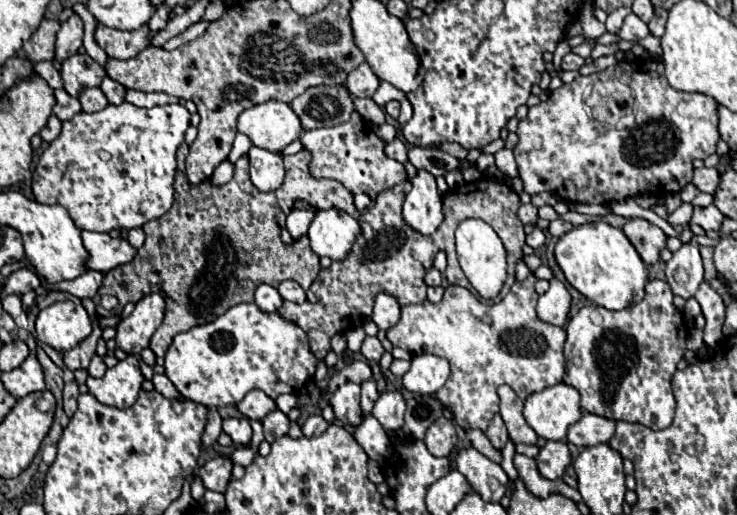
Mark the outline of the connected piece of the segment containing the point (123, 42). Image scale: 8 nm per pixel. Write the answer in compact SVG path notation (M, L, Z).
M104 25L96 27L96 43L108 53L112 59L130 59L136 57L144 47L148 47L150 37L154 33L148 27L140 27L140 31L116 31Z

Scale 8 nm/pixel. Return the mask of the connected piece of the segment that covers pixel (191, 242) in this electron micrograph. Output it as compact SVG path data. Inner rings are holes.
M182 143L176 153L176 199L170 211L142 227L146 233L146 243L138 249L138 255L132 263L116 267L104 275L102 295L114 295L118 299L118 307L106 311L100 305L100 291L92 299L96 303L98 315L102 317L120 315L128 301L136 303L144 293L160 291L164 297L170 297L172 301L186 307L186 313L190 315L168 315L160 331L152 335L150 349L156 353L156 357L166 355L172 339L178 333L210 323L234 305L250 303L254 299L254 289L262 283L278 287L280 281L292 279L302 289L308 289L314 283L322 267L320 257L308 247L308 241L298 239L290 245L284 245L280 239L280 215L290 213L300 197L308 197L308 203L316 209L336 207L351 216L356 215L354 195L340 181L318 179L310 173L312 155L306 149L284 157L286 179L282 187L272 193L262 193L252 185L247 155L234 165L234 177L226 185L214 187L210 181L204 181L192 187L184 177L186 155L188 145ZM192 231L198 231L198 235L192 235ZM266 263L272 263L272 269Z

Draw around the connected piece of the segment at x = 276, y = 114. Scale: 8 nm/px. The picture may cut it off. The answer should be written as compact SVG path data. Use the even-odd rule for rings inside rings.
M268 101L240 113L238 131L256 147L280 153L286 145L300 137L302 127L298 115L288 103Z

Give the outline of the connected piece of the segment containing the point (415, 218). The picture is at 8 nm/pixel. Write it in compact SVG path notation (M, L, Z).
M420 169L418 175L412 179L412 191L406 195L406 201L404 201L404 219L410 227L414 227L416 231L424 233L424 235L430 235L432 231L438 229L438 225L442 223L444 215L442 215L442 197L436 189L436 179L432 173L428 173L426 169Z

